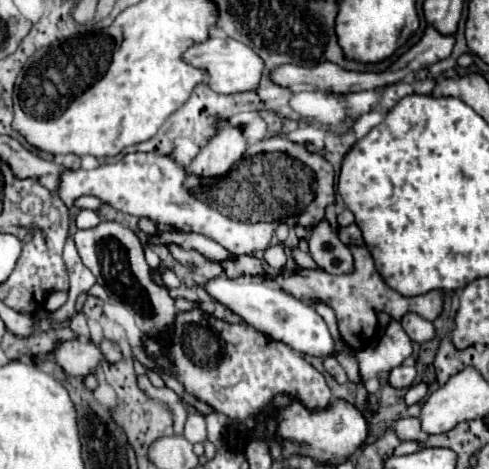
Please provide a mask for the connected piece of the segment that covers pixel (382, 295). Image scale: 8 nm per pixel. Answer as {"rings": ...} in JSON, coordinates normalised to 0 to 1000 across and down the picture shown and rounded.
{"rings":[[[720,525],[716,533],[720,533],[724,554],[728,554],[724,584],[679,588],[679,584],[667,584],[663,576],[652,571],[616,574],[605,576],[605,580],[589,580],[587,574],[579,574],[564,588],[564,601],[589,627],[597,627],[605,635],[626,635],[626,640],[654,635],[667,648],[675,648],[683,657],[683,665],[687,665],[687,678],[691,678],[695,716],[708,729],[708,738],[720,742],[720,746],[748,742],[753,725],[765,716],[765,704],[769,704],[769,691],[773,691],[765,661],[789,665],[789,670],[798,670],[810,682],[818,682],[834,665],[851,665],[867,682],[896,678],[896,670],[904,665],[904,623],[900,618],[888,618],[888,623],[875,623],[875,627],[859,627],[859,631],[838,631],[838,635],[822,631],[822,627],[814,627],[810,618],[802,618],[802,614],[793,614],[785,606],[781,588],[773,584],[773,576],[765,567],[765,550],[753,537],[753,529]]]}

